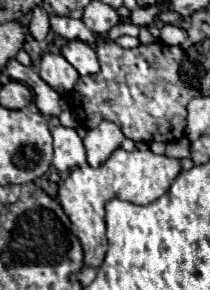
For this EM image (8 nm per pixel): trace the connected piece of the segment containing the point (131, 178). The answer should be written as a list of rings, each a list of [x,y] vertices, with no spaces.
[[[122,147],[116,149],[110,155],[110,159],[96,169],[92,169],[90,165],[76,167],[70,173],[70,177],[62,183],[58,195],[60,195],[60,203],[66,215],[72,221],[72,231],[76,233],[76,237],[80,239],[84,247],[84,263],[90,267],[100,267],[104,261],[106,251],[108,251],[104,205],[110,199],[118,197],[130,203],[148,205],[168,191],[168,187],[172,185],[172,181],[176,179],[180,171],[182,171],[180,159],[174,159],[168,155],[154,155],[150,149],[146,151],[136,149],[128,153]]]

